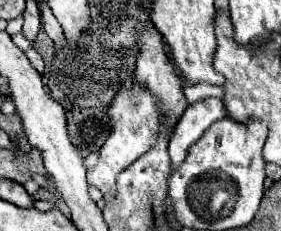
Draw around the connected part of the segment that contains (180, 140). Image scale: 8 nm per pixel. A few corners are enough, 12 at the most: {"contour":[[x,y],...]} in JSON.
{"contour":[[220,98],[190,104],[170,138],[170,172],[206,128],[226,116]]}

